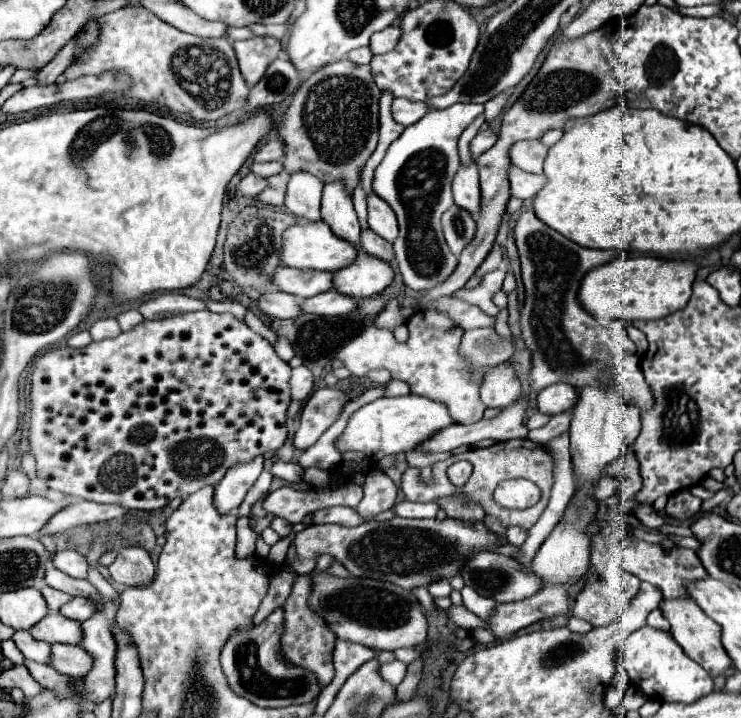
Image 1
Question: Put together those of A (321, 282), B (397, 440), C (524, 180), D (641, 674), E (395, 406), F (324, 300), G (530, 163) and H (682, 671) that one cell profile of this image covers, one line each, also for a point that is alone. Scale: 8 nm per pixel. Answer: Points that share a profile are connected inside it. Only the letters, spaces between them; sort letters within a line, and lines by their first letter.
A
B E
C
D H
F
G

